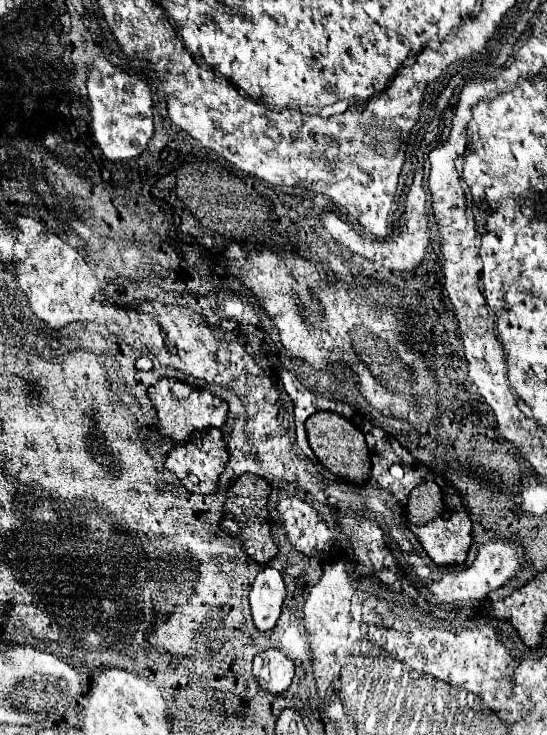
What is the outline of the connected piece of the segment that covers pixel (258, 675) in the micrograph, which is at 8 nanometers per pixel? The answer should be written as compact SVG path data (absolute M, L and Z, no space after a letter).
M267 649L253 659L253 675L259 685L275 695L283 693L293 679L293 661L279 649Z

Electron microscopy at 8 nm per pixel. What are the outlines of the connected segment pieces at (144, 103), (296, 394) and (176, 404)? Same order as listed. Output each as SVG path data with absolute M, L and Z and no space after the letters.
M95 57L87 75L87 95L91 107L91 127L109 161L125 161L145 151L153 135L153 97L147 81L141 75L131 75L105 57Z
M279 367L279 377L289 393L289 397L295 403L295 427L297 427L297 445L303 449L305 455L313 455L309 449L309 441L307 441L307 429L305 429L305 419L321 409L331 409L337 411L339 415L345 415L347 419L351 419L355 415L355 409L351 405L347 405L345 401L325 401L321 395L309 391L293 371L287 371L283 367Z
M163 377L155 385L149 387L149 397L153 399L153 403L157 407L157 415L159 415L159 421L161 421L159 427L161 427L163 435L169 435L175 441L187 443L199 431L207 431L207 429L213 429L213 427L219 429L219 427L225 425L225 421L227 421L227 401L225 399L213 395L211 391L203 391L203 389L193 389L189 393L189 397L177 399L171 391L173 385L175 385L175 379Z

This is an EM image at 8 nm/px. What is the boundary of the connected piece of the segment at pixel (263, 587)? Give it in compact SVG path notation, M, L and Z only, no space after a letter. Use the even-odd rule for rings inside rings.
M273 567L261 569L249 593L253 623L257 625L257 629L267 631L275 627L281 615L283 599L285 599L285 583L281 573Z

